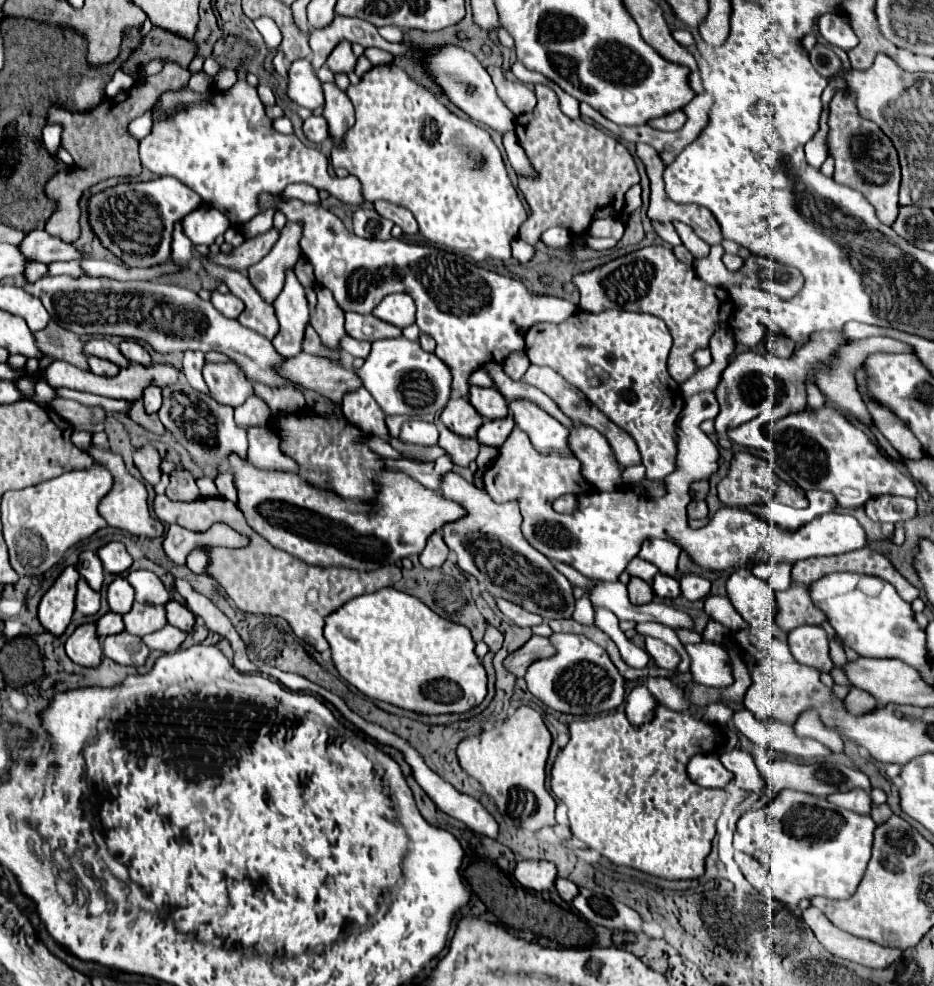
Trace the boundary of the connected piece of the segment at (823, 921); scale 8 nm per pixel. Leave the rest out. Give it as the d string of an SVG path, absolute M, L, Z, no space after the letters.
M814 906L806 908L802 918L812 928L812 932L816 934L820 944L834 956L854 960L868 968L886 968L902 956L902 950L898 950L898 948L878 946L876 942L868 942L866 938L856 938L856 936L840 930L824 916L822 910L818 910Z

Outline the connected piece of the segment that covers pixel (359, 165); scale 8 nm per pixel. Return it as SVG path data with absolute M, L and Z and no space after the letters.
M396 64L374 66L356 86L350 84L346 92L356 108L356 124L346 130L342 142L334 144L330 163L334 168L346 168L349 174L360 180L364 200L388 200L406 206L412 210L418 230L428 242L470 256L470 260L478 264L490 258L502 262L510 260L510 244L518 238L518 230L526 222L528 212L512 186L502 154L490 134L474 122L456 118L430 90L410 80L410 76Z

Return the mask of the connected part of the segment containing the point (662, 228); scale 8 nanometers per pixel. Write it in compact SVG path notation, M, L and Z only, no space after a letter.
M654 222L654 230L656 230L668 244L672 244L672 246L680 246L680 244L682 244L682 240L680 240L680 236L678 236L678 232L676 232L676 228L674 228L672 224Z

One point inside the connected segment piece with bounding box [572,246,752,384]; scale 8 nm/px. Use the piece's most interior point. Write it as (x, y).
(653, 280)

